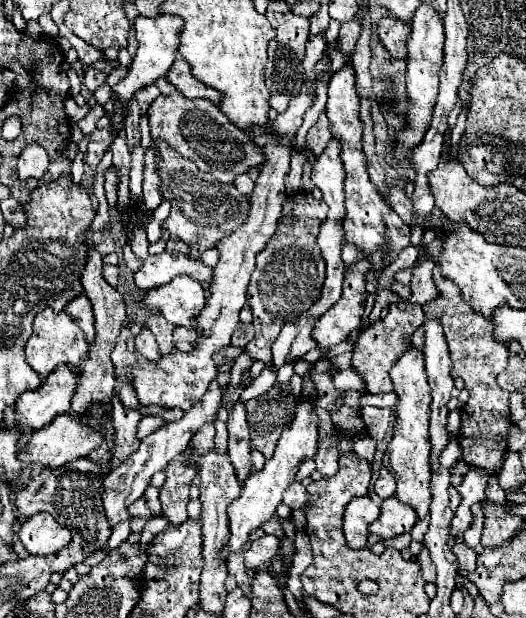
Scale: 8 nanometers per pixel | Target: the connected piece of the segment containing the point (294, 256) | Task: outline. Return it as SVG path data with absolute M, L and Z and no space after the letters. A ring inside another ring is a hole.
M298 191L290 199L284 201L284 215L292 213L296 217L294 227L280 225L274 237L268 241L266 249L256 257L256 269L248 283L248 305L252 307L254 315L254 339L244 347L252 361L262 361L266 367L272 363L272 343L280 335L280 329L288 323L298 319L302 313L310 309L310 305L320 299L324 277L326 277L326 263L320 255L316 245L316 237L326 217L328 205L324 199L314 199L308 191Z

